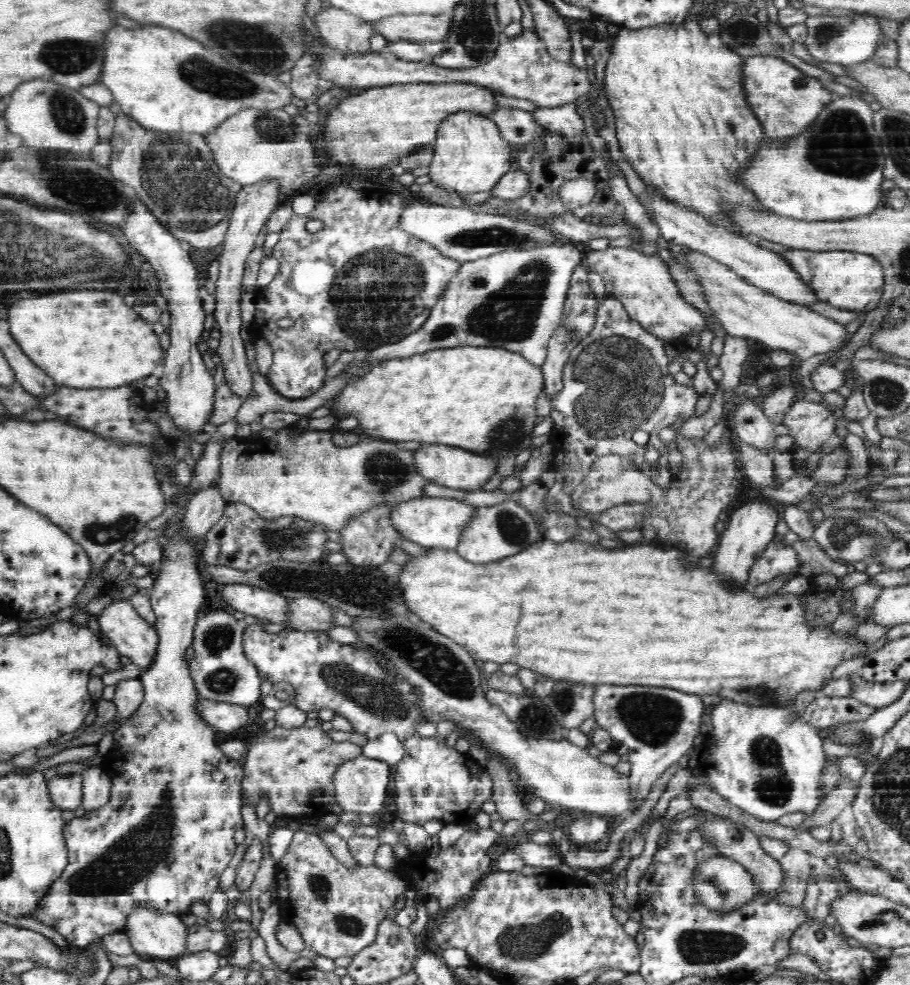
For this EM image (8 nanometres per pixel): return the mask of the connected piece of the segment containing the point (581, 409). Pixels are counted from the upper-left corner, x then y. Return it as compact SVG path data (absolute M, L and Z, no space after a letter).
M606 294L604 300L597 305L594 329L571 350L562 368L562 388L551 395L555 424L549 435L553 445L552 459L556 481L544 494L544 511L566 514L574 519L580 518L580 512L570 503L570 496L590 472L592 464L605 454L631 457L633 467L655 483L659 475L659 465L653 465L644 459L646 448L654 447L666 454L668 446L658 437L658 432L663 427L672 426L681 417L689 419L694 416L699 397L693 386L679 384L668 371L669 361L665 347L664 341L649 334L636 319L628 316L626 309L618 304L616 299L610 299Z

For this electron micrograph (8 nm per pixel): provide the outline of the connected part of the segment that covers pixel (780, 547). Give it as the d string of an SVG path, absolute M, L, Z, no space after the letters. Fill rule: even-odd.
M772 541L756 559L750 571L749 582L762 584L778 578L788 582L796 576L804 576L796 550L790 545Z

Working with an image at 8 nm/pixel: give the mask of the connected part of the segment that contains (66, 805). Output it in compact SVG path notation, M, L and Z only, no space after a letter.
M83 773L55 777L48 783L53 804L62 810L74 810L83 804Z

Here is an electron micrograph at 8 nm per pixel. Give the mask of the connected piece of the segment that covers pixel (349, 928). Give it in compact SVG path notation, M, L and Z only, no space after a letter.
M308 827L294 830L293 841L286 856L277 862L276 878L278 895L275 901L278 902L282 922L296 926L306 949L331 960L354 957L363 948L374 944L379 924L386 919L392 905L408 889L402 879L372 864L350 865L338 860L319 834Z

